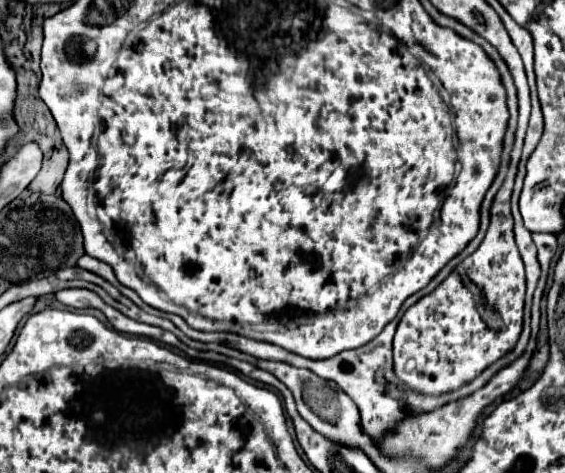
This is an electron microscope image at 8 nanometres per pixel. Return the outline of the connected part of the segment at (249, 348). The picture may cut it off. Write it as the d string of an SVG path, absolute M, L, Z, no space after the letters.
M532 97L530 125L528 125L528 133L526 133L526 141L524 141L524 151L522 151L522 161L520 161L520 169L518 169L520 173L518 173L518 177L516 177L516 187L514 187L514 195L512 195L512 213L514 213L516 245L518 245L518 249L520 249L520 255L522 255L522 261L524 261L524 267L526 267L526 309L524 309L524 317L526 317L526 319L524 319L524 331L522 331L522 335L520 335L520 343L516 343L516 347L514 347L508 355L504 355L504 359L498 359L496 363L492 363L492 367L488 367L486 371L482 371L482 373L476 377L476 381L468 383L468 387L462 387L460 391L452 391L452 393L448 393L448 395L438 395L438 397L420 395L420 393L412 391L410 387L402 385L402 383L392 375L392 337L394 337L394 331L396 331L396 325L398 325L400 317L404 315L404 311L406 311L410 305L414 305L418 299L422 299L424 295L428 295L428 293L430 293L434 287L438 287L448 275L438 273L438 275L430 281L430 285L424 287L424 291L418 291L416 295L412 295L412 297L402 305L402 309L400 309L400 313L396 315L396 319L392 319L392 321L384 327L384 331L382 331L376 339L372 339L370 343L366 343L366 345L362 345L362 347L358 347L358 349L342 351L342 353L338 353L338 355L334 355L334 357L330 357L330 359L324 359L324 361L312 361L312 359L304 359L304 357L300 357L300 355L296 355L296 353L290 353L290 351L278 347L278 345L264 343L264 341L254 341L254 339L240 337L240 335L234 335L234 333L202 333L202 331L196 331L196 329L188 327L188 325L184 323L184 319L180 319L180 317L176 317L176 315L172 315L172 313L162 313L162 311L156 311L154 307L148 307L148 305L136 295L136 291L132 291L132 289L124 287L122 283L118 283L118 279L114 277L110 265L102 263L102 261L96 261L96 259L90 257L90 255L82 255L82 257L78 259L78 267L88 269L88 271L92 271L92 273L104 277L106 281L110 281L122 295L126 295L128 299L132 299L132 301L134 301L138 307L142 307L146 313L156 315L156 317L170 319L180 331L184 331L184 333L186 333L190 339L194 339L194 341L202 341L202 343L214 341L214 343L222 343L222 345L228 345L228 347L232 347L232 349L244 351L244 353L248 353L248 355L252 355L252 357L256 357L256 359L280 361L280 363L288 363L288 365L292 365L292 367L306 367L306 369L314 371L318 377L338 383L338 387L340 387L344 393L348 393L348 395L354 399L354 403L358 405L360 415L362 415L362 427L364 427L364 431L370 435L370 439L372 439L374 443L382 443L382 441L388 437L388 433L390 433L396 425L400 425L404 419L408 419L408 417L412 417L412 415L418 415L418 413L434 411L434 409L438 409L438 407L442 407L442 405L446 405L446 403L450 403L450 401L464 399L464 397L472 395L474 391L478 391L480 387L484 387L484 383L488 383L488 379L492 379L492 375L494 375L496 371L508 367L510 363L514 363L514 361L524 353L524 349L526 349L526 345L528 345L528 339L530 339L530 305L532 305L532 293L534 293L534 289L536 289L536 285L538 285L538 279L540 279L540 263L538 263L536 245L534 245L534 241L532 241L532 233L524 227L522 217L520 217L520 213L518 213L518 195L520 195L520 187L522 187L522 179L524 179L524 171L526 171L526 159L532 155L534 147L538 145L538 141L540 141L540 137L542 137L542 131L544 131L544 119L542 119L540 103L538 103L538 97Z

